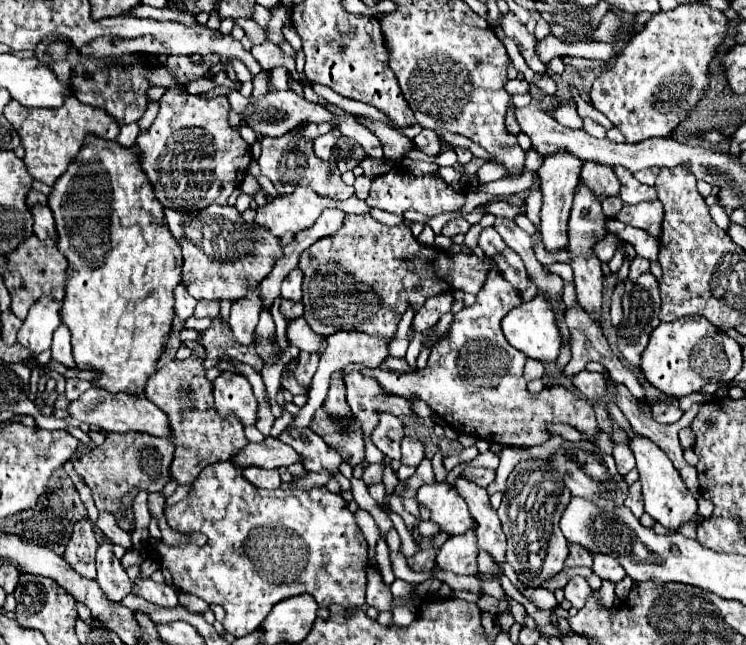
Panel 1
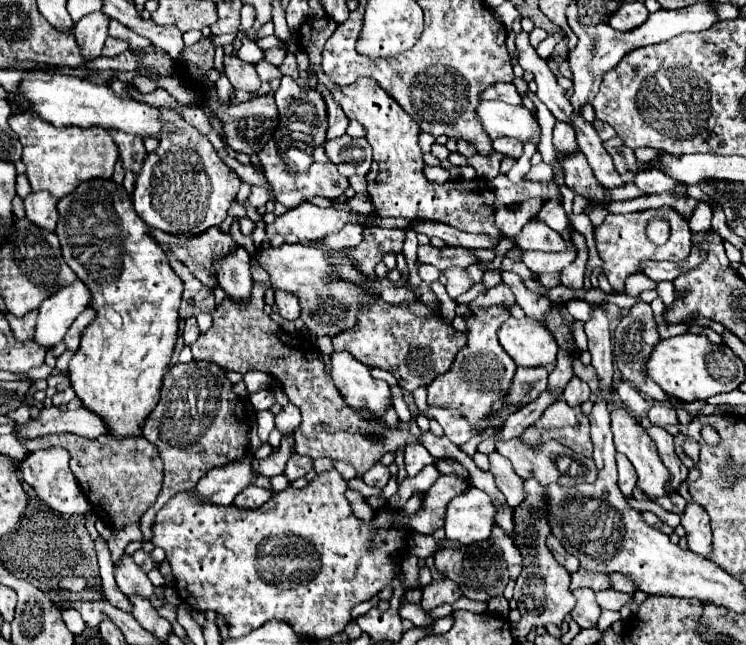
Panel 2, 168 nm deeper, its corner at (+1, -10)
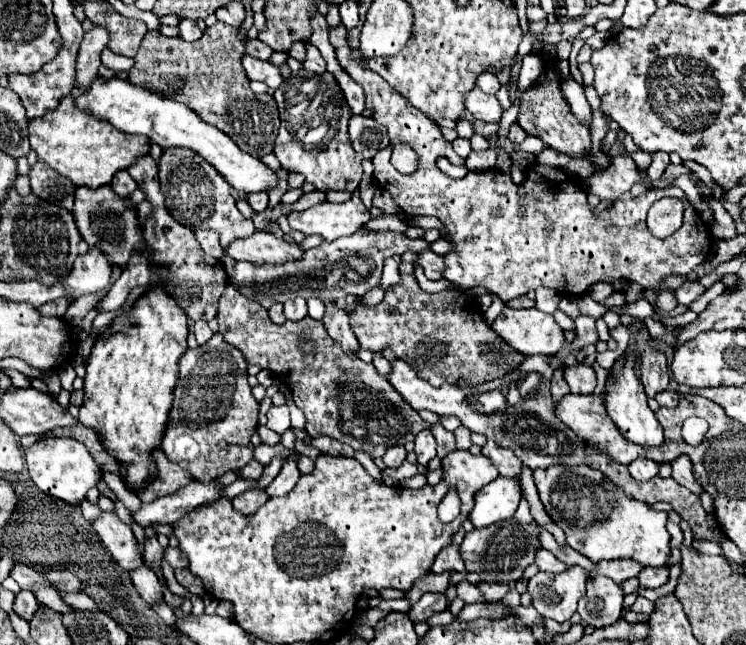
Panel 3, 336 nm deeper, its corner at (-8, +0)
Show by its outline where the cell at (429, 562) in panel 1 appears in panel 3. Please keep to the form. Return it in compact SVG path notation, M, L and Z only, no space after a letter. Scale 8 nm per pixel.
M508 519L508 521L500 521L494 525L482 527L482 529L474 529L470 533L466 533L466 537L460 545L462 559L466 563L466 571L478 573L482 577L482 581L488 581L488 583L518 581L522 577L524 569L534 563L536 551L542 547L538 535L540 535L540 531L534 523L522 525L516 519Z

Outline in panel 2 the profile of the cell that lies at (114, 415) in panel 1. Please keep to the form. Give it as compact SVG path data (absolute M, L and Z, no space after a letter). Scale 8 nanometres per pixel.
M57 407L43 409L37 419L31 419L29 425L17 427L21 437L41 437L49 433L75 433L87 439L99 439L99 435L107 435L107 423L89 411L87 407L79 407L75 411L59 411Z

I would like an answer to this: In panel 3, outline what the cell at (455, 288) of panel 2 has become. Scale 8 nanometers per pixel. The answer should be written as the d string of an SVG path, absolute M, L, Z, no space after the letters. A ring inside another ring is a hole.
M344 25L330 29L330 41L336 49L336 57L338 57L340 65L346 69L346 73L358 85L362 85L362 89L366 93L366 107L376 109L374 119L388 129L390 143L392 145L408 143L420 155L420 169L414 175L402 175L390 163L392 147L380 151L372 159L372 163L376 167L374 179L378 181L378 185L382 189L392 193L394 201L404 209L404 213L430 215L430 217L438 217L442 221L442 225L446 227L446 233L450 235L448 241L454 243L450 253L444 255L446 269L444 269L442 277L446 281L456 283L464 289L484 285L490 291L494 291L502 301L510 301L510 299L516 299L520 295L526 295L530 289L536 289L540 285L548 287L548 289L556 289L560 293L564 293L566 285L568 285L568 295L580 297L582 293L588 291L590 285L594 285L598 281L614 283L616 279L624 279L630 283L638 283L642 289L658 289L660 293L656 295L656 303L658 303L660 311L670 313L678 307L674 291L664 285L664 277L666 275L688 275L696 265L706 261L706 257L712 251L710 227L692 209L692 205L688 203L686 193L682 189L678 189L678 187L658 189L658 191L652 189L652 191L646 191L638 197L624 193L611 208L605 209L600 215L594 215L592 207L586 201L586 193L580 189L580 185L564 169L558 169L558 167L554 169L548 165L532 163L528 169L526 181L520 185L512 183L512 177L508 173L502 173L496 169L494 171L469 172L460 181L454 181L436 167L436 159L440 155L446 155L450 161L458 161L456 159L458 155L452 149L452 143L442 137L436 121L430 121L430 117L418 113L418 109L414 109L414 105L410 105L396 89L390 89L390 85L386 85L386 81L382 77L378 77L378 73L366 69L366 65L362 65L358 61L354 61L350 57L350 45L346 41L348 39L346 33L348 31L344 29ZM666 195L682 197L684 207L686 207L684 209L684 223L674 235L670 235L666 239L656 239L646 227L646 213L648 213L648 207L656 199L666 197Z

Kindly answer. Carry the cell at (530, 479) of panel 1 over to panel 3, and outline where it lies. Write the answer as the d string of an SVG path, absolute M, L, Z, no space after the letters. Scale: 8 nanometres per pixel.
M570 567L564 573L538 573L528 583L532 605L536 611L558 623L570 621L576 613L576 603L584 595L588 573L582 567Z

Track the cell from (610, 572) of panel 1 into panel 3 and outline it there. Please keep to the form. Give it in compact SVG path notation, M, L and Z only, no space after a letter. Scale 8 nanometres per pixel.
M662 565L662 569L650 569L650 567L646 567L638 575L638 579L640 579L642 587L656 589L656 587L662 587L664 583L668 583L668 575L670 575L670 567L668 565Z

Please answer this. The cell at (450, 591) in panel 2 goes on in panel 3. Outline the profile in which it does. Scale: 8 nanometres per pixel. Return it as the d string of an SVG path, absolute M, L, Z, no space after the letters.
M426 593L418 603L414 603L408 611L412 623L428 621L434 613L446 609L446 595L444 593Z

